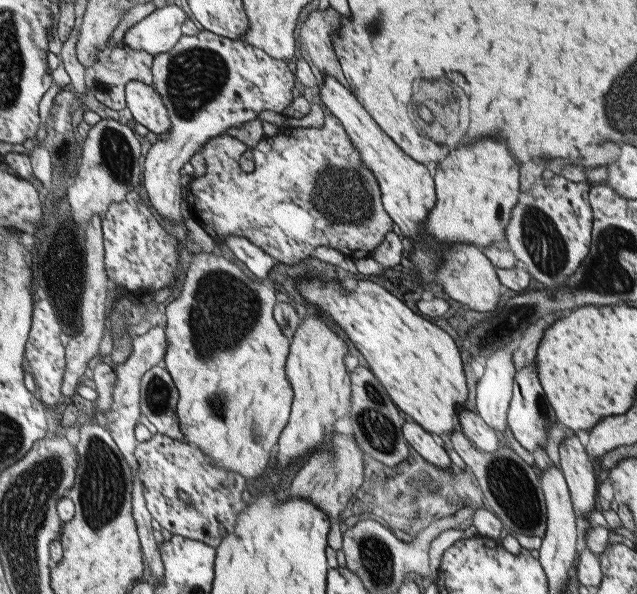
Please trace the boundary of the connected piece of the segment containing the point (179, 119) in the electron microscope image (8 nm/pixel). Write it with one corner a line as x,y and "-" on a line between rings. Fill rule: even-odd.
207,30
197,35
183,35
173,49
167,53
155,56
153,85
165,101
171,113
173,132
153,144
146,160
145,185
152,204
161,217
169,221
180,223
181,217
181,167
191,159
191,155
201,150
209,140
221,136
231,128
238,128
241,124
258,118
261,111
275,111
281,113
289,107
293,95
293,73
289,71
287,62
281,61
265,53
265,51
251,46
240,39
221,37

